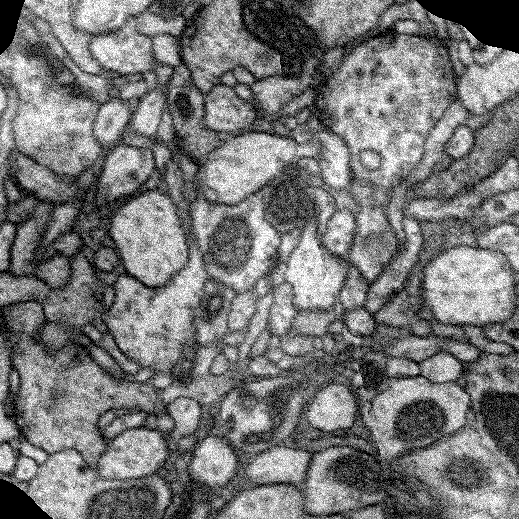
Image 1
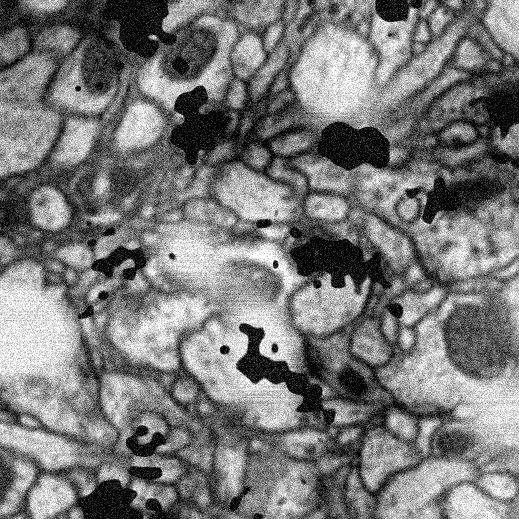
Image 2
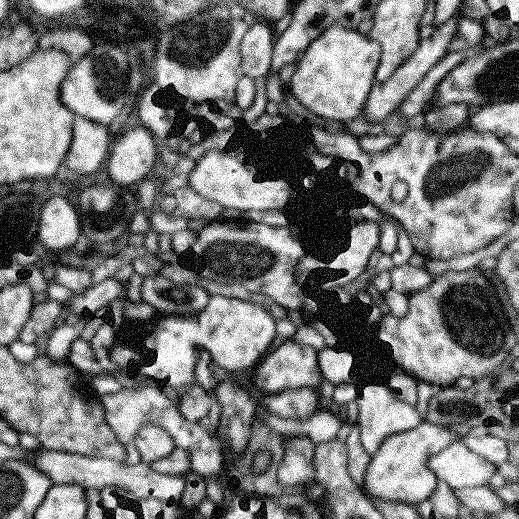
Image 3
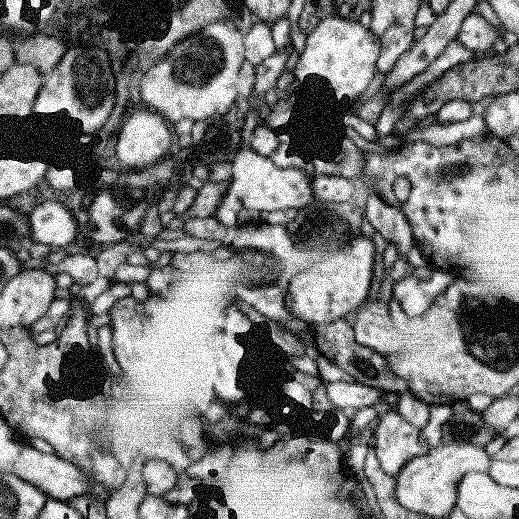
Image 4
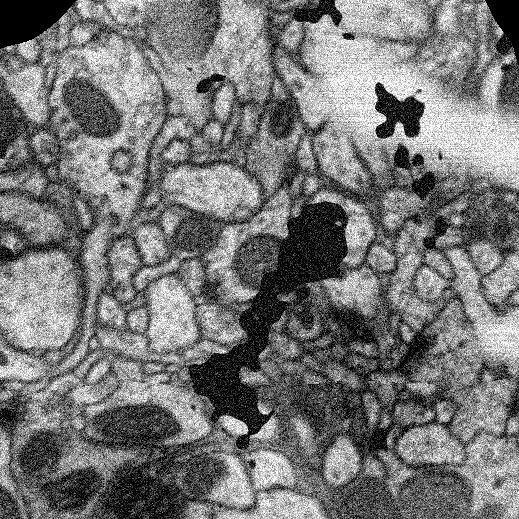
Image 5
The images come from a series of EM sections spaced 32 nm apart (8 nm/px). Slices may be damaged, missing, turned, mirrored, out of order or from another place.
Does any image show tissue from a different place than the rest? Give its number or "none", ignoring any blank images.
none

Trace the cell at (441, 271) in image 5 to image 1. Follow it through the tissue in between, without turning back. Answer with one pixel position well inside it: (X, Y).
(70, 242)

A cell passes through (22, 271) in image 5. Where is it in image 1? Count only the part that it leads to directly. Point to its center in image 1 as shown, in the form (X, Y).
(475, 286)

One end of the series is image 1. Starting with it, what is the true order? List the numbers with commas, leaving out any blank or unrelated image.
1, 4, 2, 3, 5

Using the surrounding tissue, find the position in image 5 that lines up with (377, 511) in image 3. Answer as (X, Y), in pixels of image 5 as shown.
(439, 11)

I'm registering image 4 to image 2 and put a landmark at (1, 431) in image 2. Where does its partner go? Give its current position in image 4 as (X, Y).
(11, 455)

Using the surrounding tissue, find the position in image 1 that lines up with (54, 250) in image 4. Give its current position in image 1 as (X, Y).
(190, 448)

